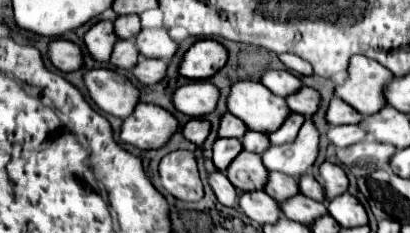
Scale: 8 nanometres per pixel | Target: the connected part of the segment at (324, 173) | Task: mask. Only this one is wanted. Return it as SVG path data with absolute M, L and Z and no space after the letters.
M321 163L319 167L319 181L325 189L325 199L331 201L333 197L339 197L347 191L347 175L345 171L339 167L339 165L333 165L333 163Z

